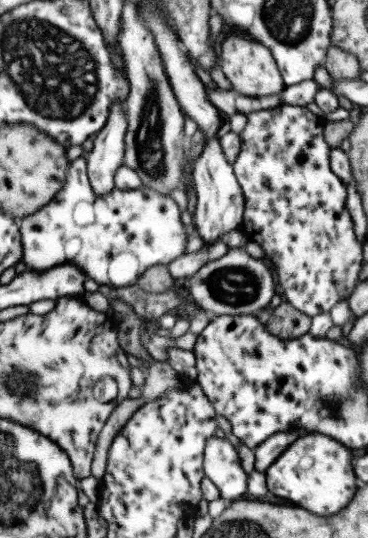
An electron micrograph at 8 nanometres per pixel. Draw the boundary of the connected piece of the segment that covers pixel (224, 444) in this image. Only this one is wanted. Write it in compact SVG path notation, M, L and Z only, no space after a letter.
M214 435L207 439L203 455L203 468L205 476L215 483L222 498L231 502L246 497L249 475L244 472L240 464L237 447L232 445L226 438L218 438Z

